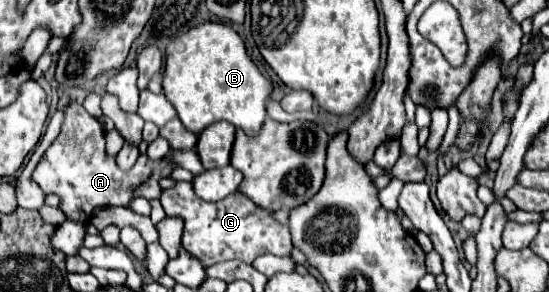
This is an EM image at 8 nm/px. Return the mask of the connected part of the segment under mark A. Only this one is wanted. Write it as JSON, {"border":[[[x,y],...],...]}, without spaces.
{"border":[[[70,102],[66,106],[66,120],[58,138],[44,152],[32,172],[32,180],[44,190],[44,194],[58,194],[62,198],[62,212],[68,220],[86,222],[96,206],[124,206],[130,208],[134,198],[156,200],[162,194],[158,180],[162,178],[162,160],[150,160],[140,154],[130,170],[120,170],[116,158],[108,158],[104,146],[104,130],[96,118],[92,118],[82,104]]]}

